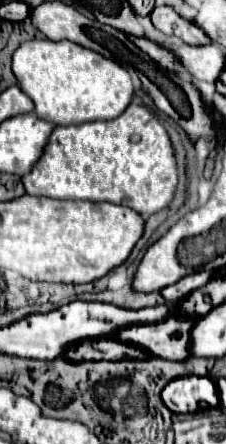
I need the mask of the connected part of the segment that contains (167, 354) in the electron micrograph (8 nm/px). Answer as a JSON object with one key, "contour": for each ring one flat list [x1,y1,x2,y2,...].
{"contour":[[171,316,159,324,145,324,125,328,115,334,115,338,147,348,153,356,167,360,189,358,189,328,197,320,181,320,181,316]]}

